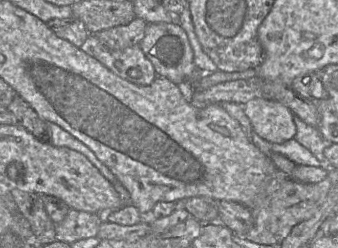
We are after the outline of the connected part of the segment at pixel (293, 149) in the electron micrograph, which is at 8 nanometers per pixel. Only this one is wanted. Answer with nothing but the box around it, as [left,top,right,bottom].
[250,133,321,166]

